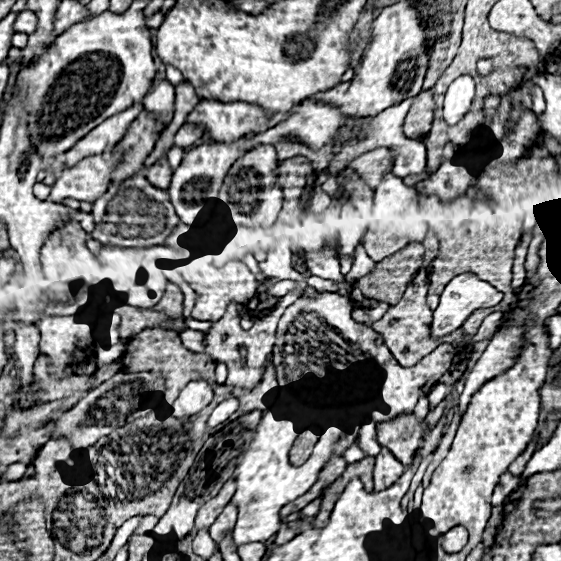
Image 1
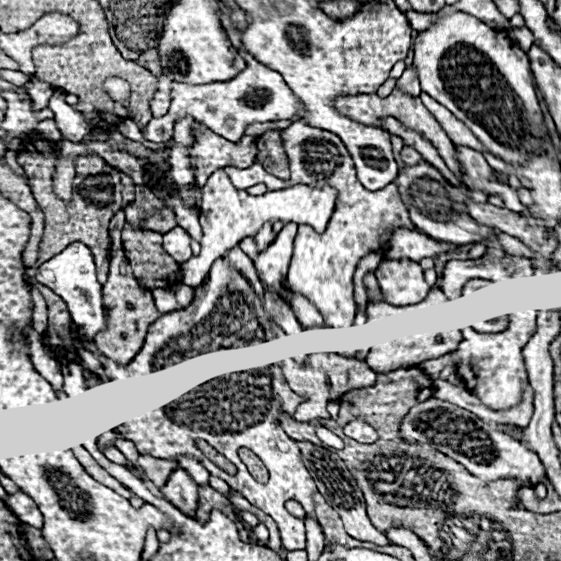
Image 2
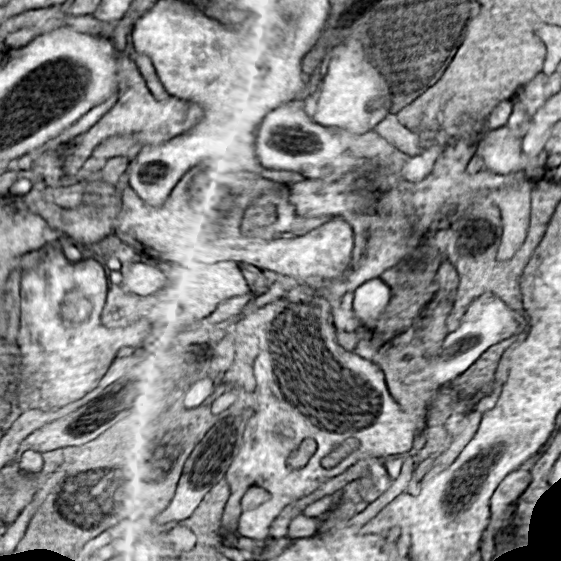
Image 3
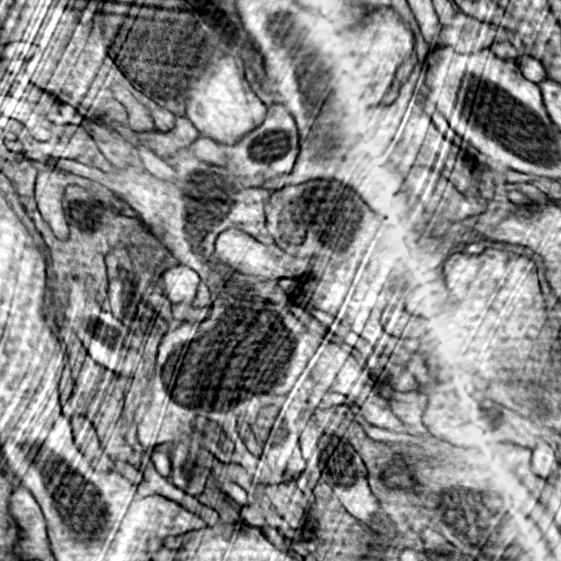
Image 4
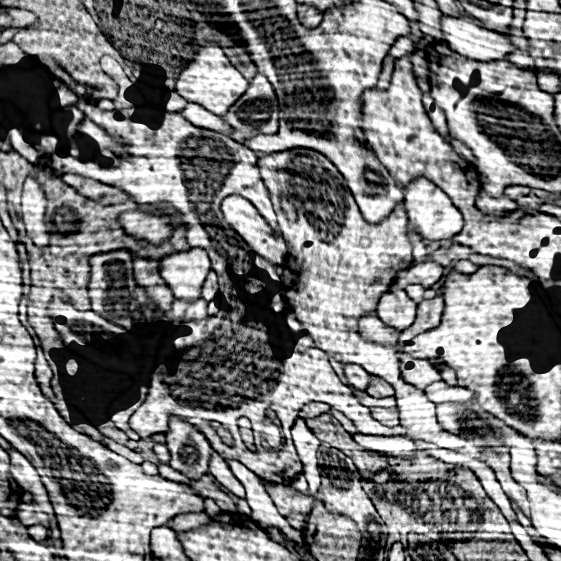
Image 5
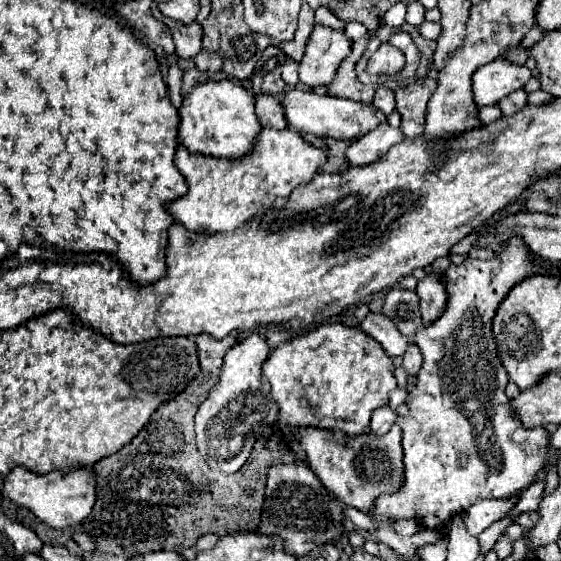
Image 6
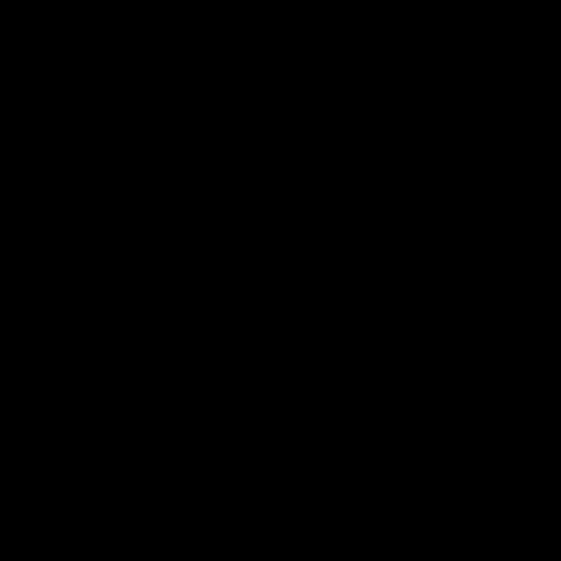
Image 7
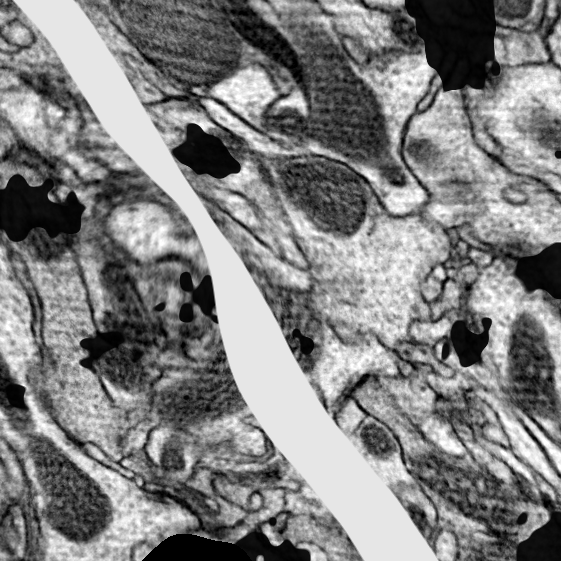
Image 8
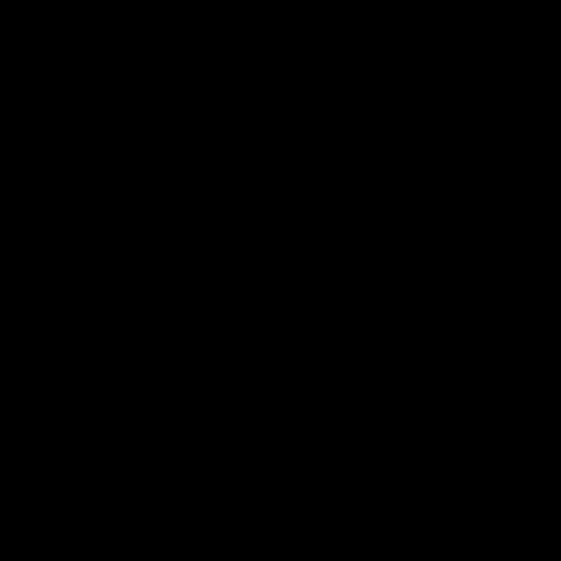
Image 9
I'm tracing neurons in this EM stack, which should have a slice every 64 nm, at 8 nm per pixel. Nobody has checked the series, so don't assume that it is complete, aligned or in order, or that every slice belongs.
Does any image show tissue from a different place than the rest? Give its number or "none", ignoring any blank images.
6

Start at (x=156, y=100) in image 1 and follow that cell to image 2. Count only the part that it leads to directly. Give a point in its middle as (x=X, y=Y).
(x=409, y=83)

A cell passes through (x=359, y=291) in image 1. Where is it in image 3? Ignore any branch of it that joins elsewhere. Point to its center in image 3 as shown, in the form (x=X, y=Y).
(x=402, y=308)

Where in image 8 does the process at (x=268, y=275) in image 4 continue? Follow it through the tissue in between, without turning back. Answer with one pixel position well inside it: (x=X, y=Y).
(x=238, y=207)

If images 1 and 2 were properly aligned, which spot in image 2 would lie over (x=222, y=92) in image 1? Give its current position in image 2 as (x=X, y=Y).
(x=355, y=88)

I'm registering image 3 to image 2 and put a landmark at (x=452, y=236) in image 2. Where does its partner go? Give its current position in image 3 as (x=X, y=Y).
(x=86, y=233)

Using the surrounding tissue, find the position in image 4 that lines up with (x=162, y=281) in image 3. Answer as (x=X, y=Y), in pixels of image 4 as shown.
(x=408, y=306)

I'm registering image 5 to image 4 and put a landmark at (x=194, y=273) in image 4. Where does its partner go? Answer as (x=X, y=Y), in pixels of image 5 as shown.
(x=204, y=250)

